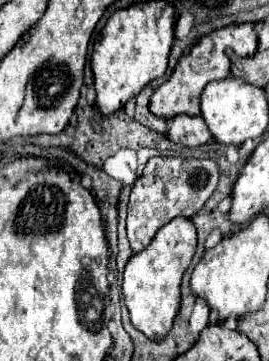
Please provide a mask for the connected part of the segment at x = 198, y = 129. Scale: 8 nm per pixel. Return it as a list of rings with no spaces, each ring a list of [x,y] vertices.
[[[177,116],[177,118],[167,120],[167,124],[169,124],[169,130],[167,130],[169,142],[179,144],[179,146],[195,148],[195,146],[207,144],[211,138],[211,132],[207,130],[205,120],[201,116],[193,116],[193,118]]]

